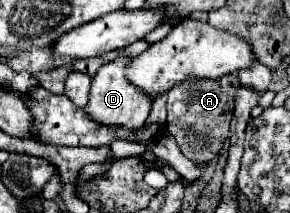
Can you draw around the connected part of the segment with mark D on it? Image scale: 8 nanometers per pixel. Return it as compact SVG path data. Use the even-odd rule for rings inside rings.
M116 58L114 62L102 66L98 74L92 78L92 90L90 90L90 100L88 106L84 106L84 112L98 124L112 126L112 128L126 128L126 130L138 130L144 126L152 102L144 92L134 88L126 80L126 64L130 58Z

